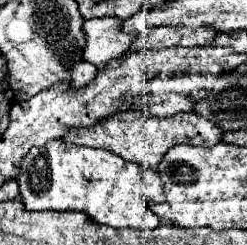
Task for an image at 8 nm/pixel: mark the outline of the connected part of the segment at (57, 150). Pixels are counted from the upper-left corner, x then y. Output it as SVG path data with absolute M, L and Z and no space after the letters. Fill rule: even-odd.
M54 139L50 143L46 143L44 147L34 147L22 161L22 173L18 177L18 187L20 187L20 195L22 195L22 203L26 209L54 209L54 211L82 211L86 213L94 223L100 223L100 225L108 225L108 227L116 227L116 229L122 229L122 227L136 227L136 229L156 229L160 225L160 219L154 215L154 211L150 208L153 204L162 204L162 202L153 202L152 200L161 199L164 194L164 184L162 177L152 171L152 169L144 169L136 163L130 163L106 149L94 149L94 147L78 147L78 145L70 145L70 143L64 143L60 139Z

